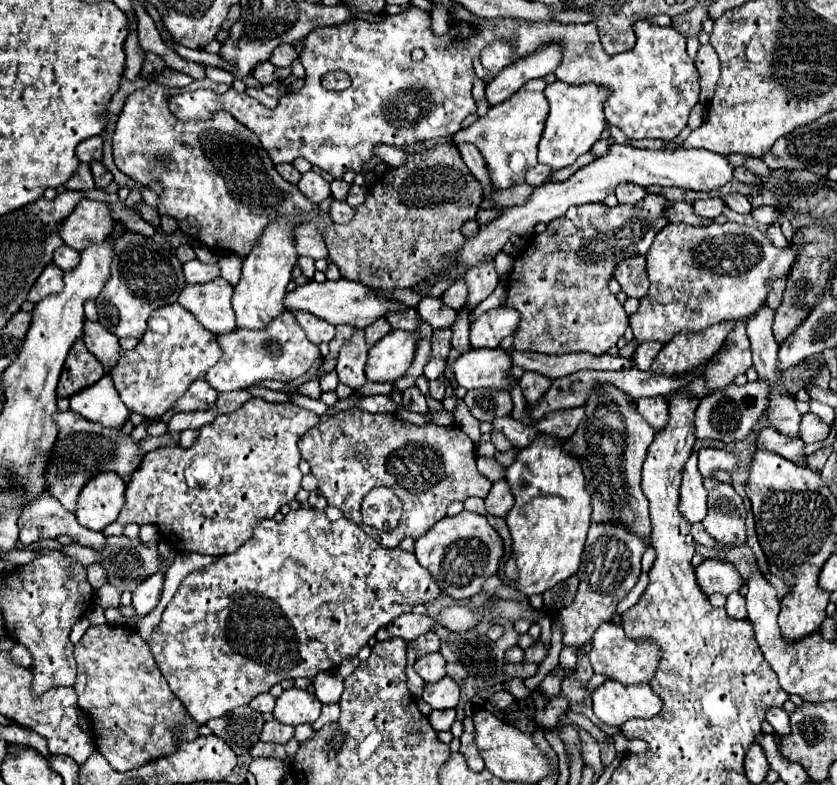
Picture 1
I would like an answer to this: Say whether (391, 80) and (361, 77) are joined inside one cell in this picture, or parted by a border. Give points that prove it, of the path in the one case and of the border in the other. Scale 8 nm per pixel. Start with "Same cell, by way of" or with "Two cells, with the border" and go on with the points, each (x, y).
Same cell, by way of (378, 76)

